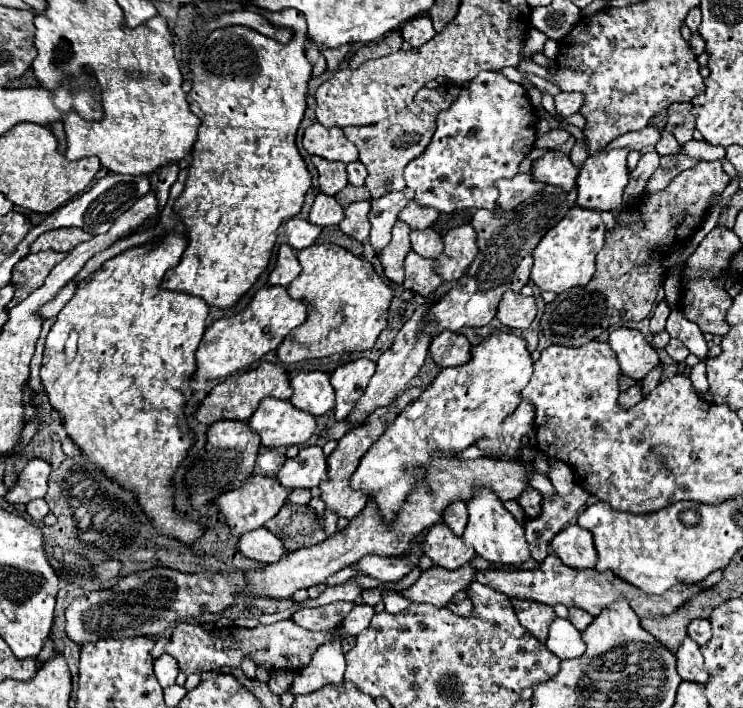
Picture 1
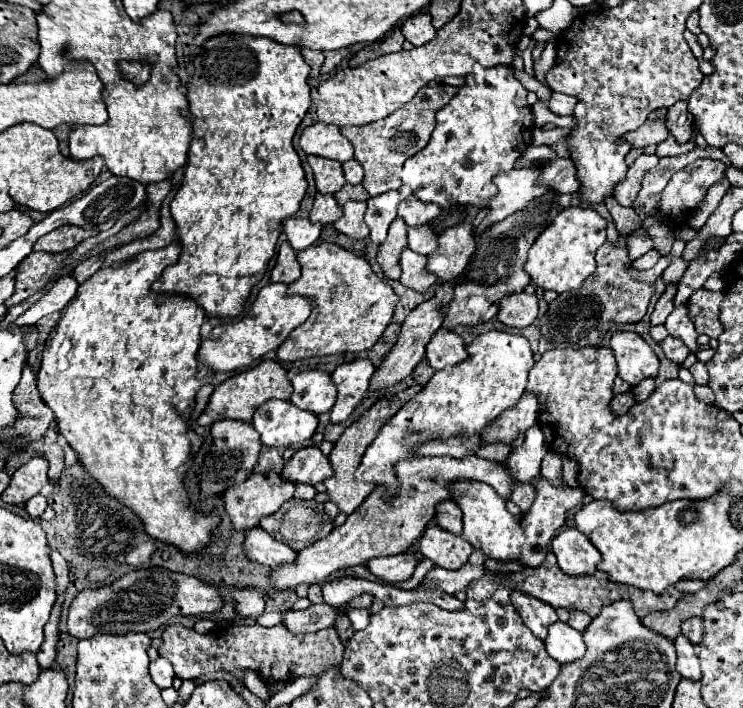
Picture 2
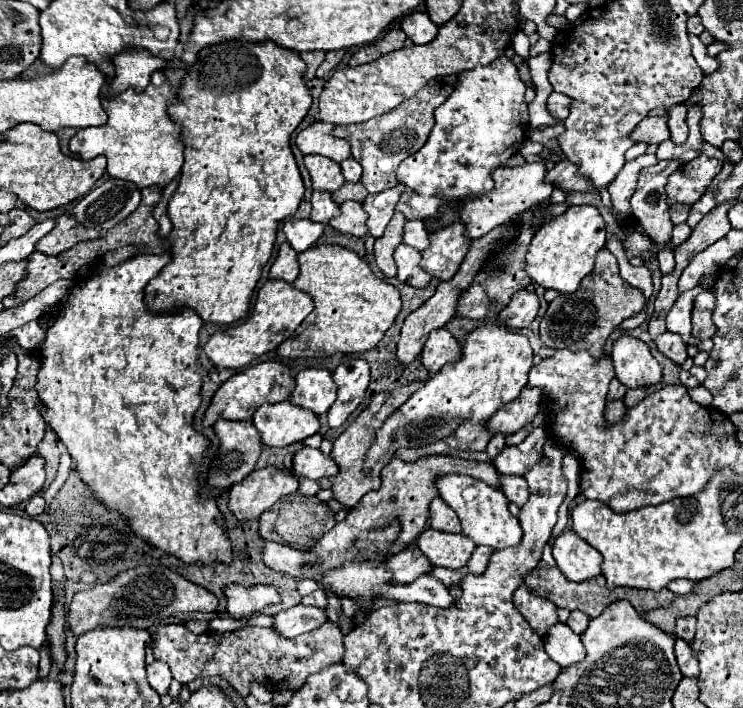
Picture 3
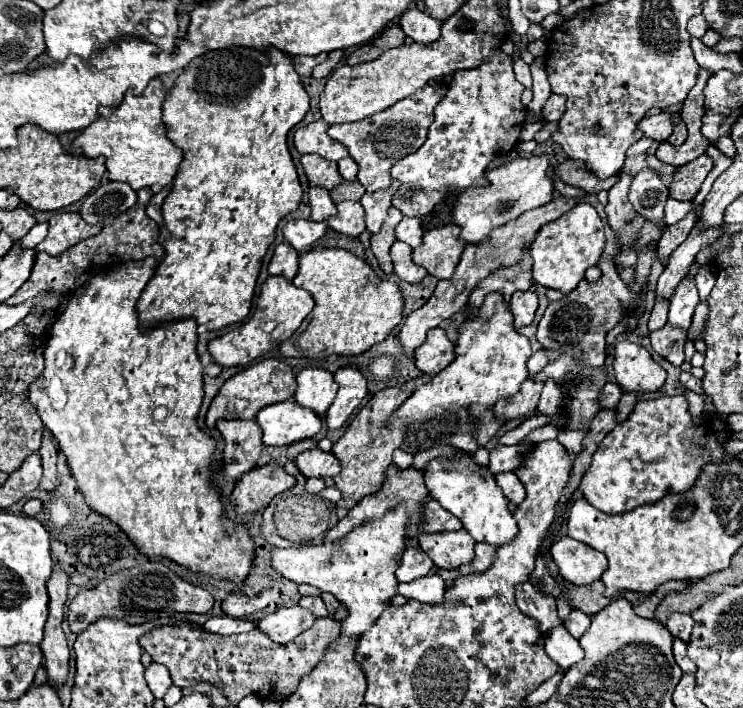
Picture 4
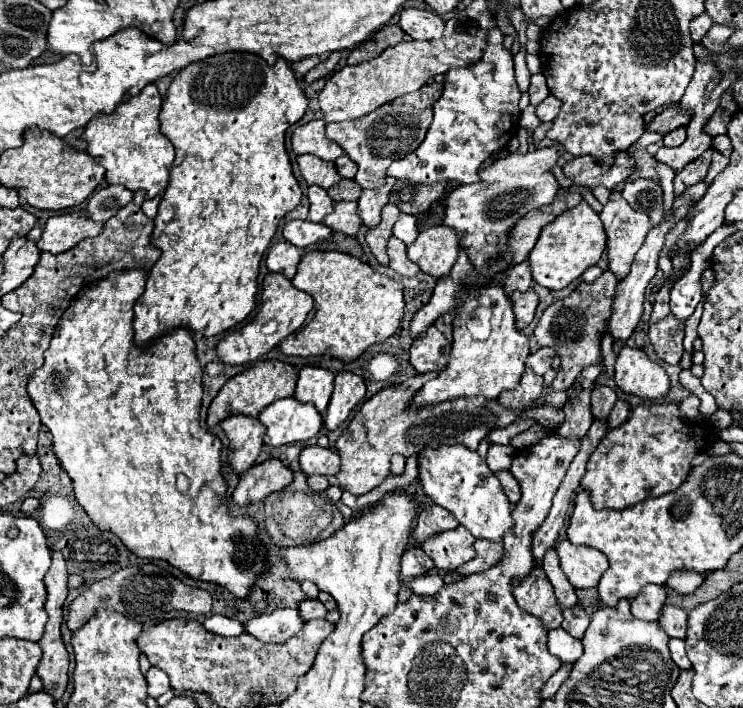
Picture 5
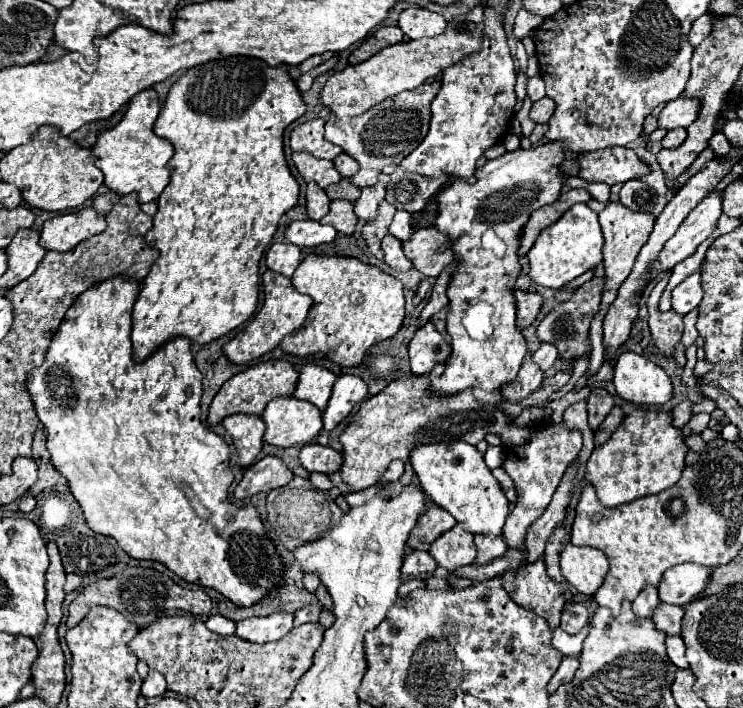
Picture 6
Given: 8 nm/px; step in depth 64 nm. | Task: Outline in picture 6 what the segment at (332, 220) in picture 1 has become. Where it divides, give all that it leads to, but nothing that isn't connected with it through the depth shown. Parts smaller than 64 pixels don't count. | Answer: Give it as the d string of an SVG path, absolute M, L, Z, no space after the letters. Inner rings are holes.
M308 182L308 190L306 190L306 212L310 220L320 220L322 216L328 214L328 206L330 200L326 196L326 192L322 188L318 188L316 184Z

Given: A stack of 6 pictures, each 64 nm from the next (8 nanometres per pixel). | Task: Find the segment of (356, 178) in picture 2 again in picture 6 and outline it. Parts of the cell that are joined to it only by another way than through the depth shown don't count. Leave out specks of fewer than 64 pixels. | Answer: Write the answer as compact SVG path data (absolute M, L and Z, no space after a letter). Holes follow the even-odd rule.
M342 152L342 154L338 154L336 158L334 158L334 166L336 166L336 170L344 176L344 178L348 178L348 176L354 176L356 172L358 172L358 162L352 158L352 156L348 156L346 152Z

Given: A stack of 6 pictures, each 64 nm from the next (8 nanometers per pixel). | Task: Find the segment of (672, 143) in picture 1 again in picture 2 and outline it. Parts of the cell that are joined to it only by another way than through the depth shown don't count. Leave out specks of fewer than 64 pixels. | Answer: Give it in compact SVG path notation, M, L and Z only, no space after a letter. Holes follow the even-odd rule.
M692 136L686 144L676 144L676 140L666 138L660 146L658 146L658 158L664 158L664 156L680 156L680 154L686 154L690 150L696 148L695 136Z

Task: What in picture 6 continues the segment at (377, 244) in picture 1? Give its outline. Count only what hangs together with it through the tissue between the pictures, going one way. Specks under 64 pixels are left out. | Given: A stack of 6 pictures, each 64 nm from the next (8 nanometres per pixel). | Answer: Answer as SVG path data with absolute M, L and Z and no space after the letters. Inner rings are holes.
M380 174L378 176L378 182L370 188L362 188L362 194L360 198L354 202L354 212L358 218L362 220L372 220L376 218L376 212L378 212L378 204L384 200L384 194L386 194L386 184L388 184L390 176L388 174Z

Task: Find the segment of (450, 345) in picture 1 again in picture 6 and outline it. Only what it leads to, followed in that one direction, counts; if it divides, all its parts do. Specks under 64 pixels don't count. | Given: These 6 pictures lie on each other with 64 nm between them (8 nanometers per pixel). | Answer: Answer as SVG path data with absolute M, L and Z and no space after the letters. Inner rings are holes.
M426 322L416 330L412 340L408 342L410 368L412 374L428 374L438 362L446 362L450 356L450 346L438 334L432 322Z

